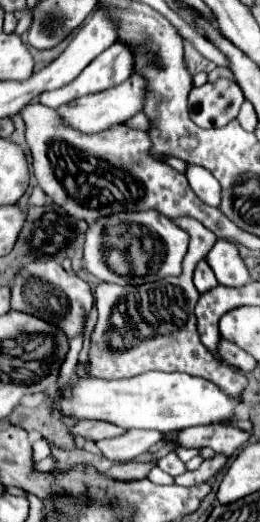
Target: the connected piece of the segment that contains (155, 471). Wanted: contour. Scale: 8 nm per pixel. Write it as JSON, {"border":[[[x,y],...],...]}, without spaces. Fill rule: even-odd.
{"border":[[[157,465],[147,473],[147,479],[153,481],[155,485],[157,485],[157,483],[159,483],[159,485],[169,485],[169,483],[173,483],[173,477],[167,475],[165,471],[161,471]]]}

